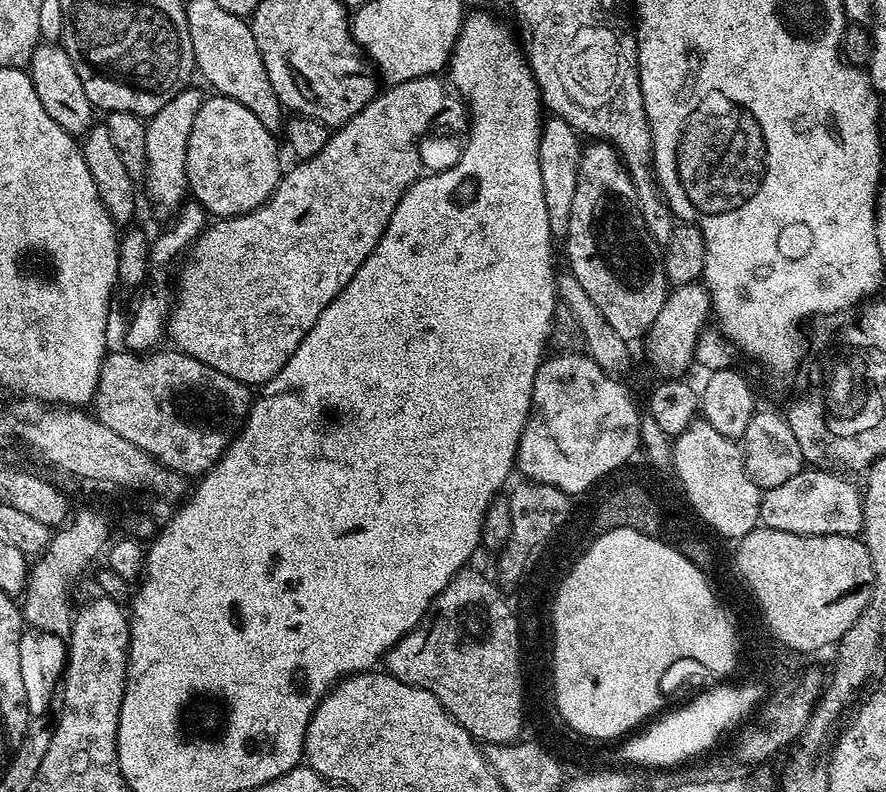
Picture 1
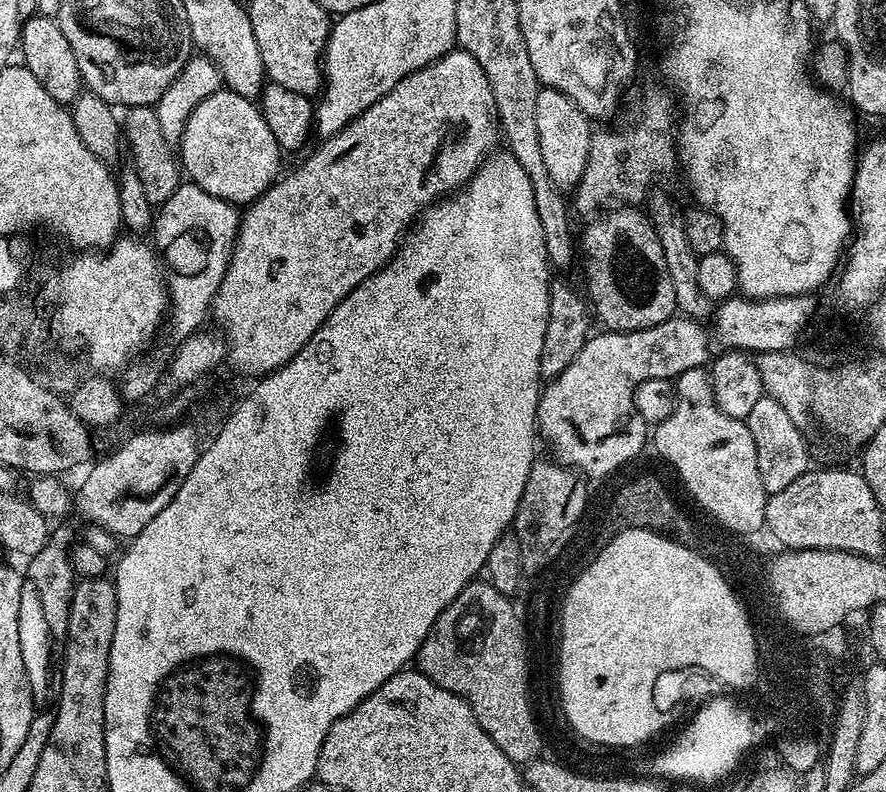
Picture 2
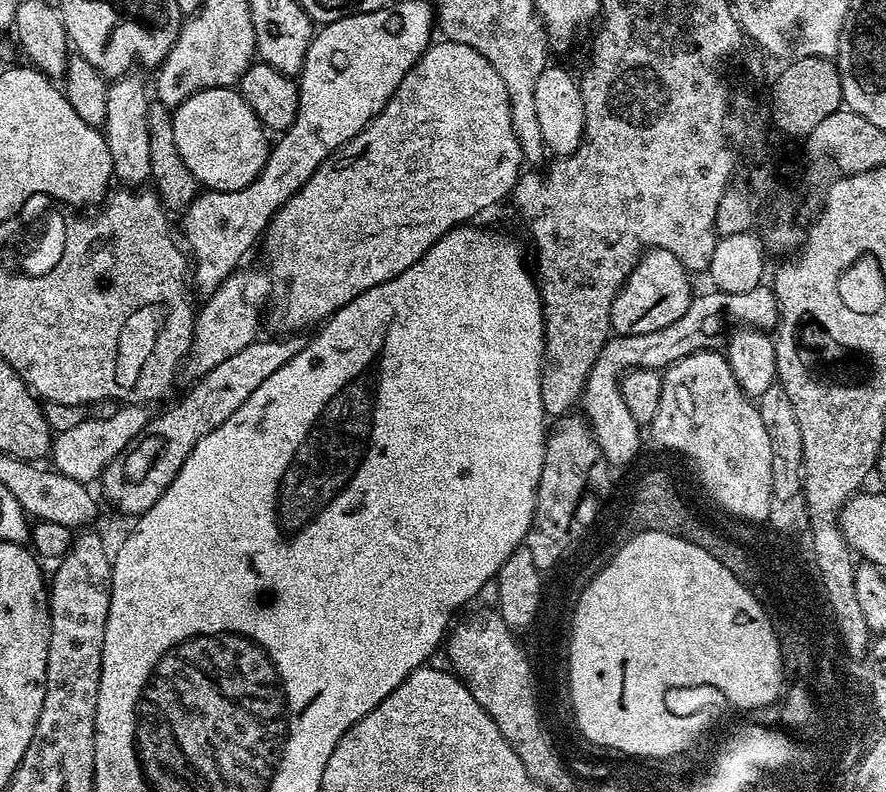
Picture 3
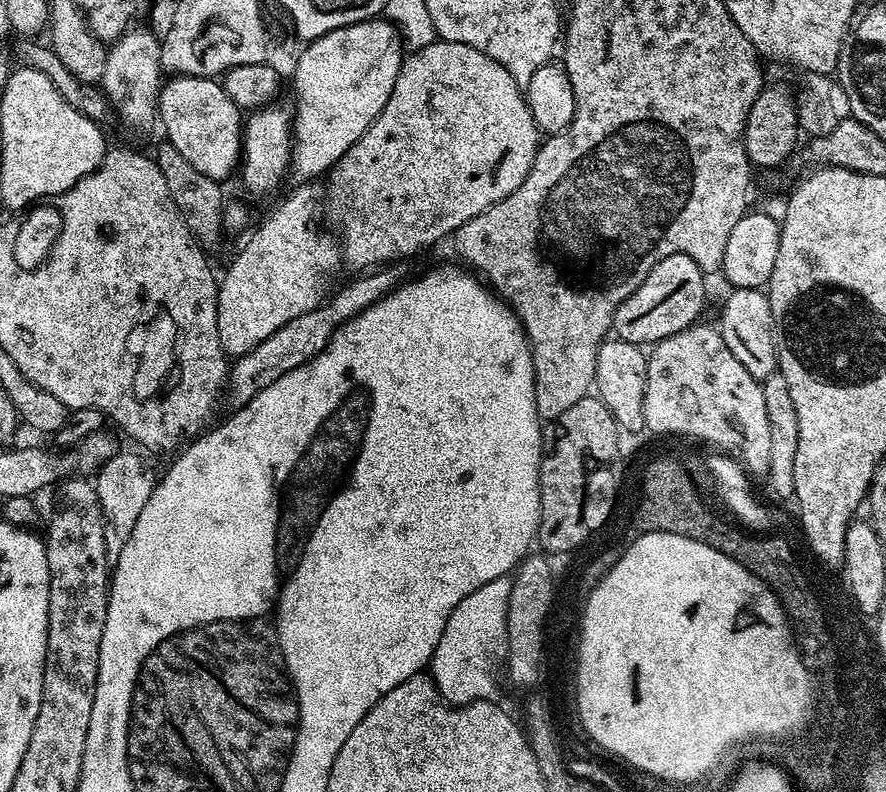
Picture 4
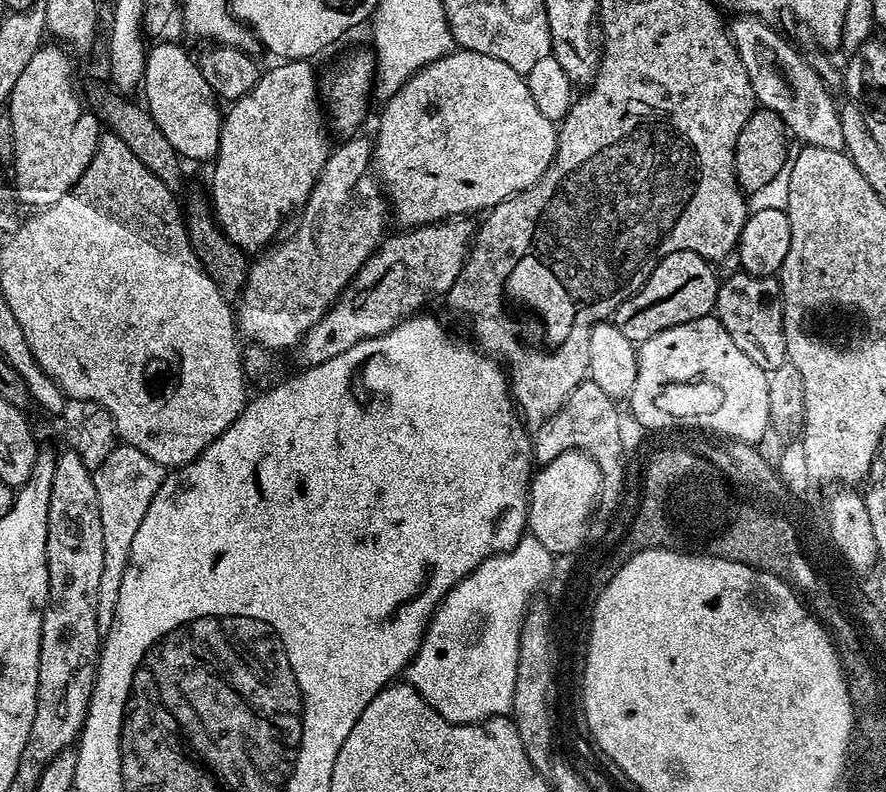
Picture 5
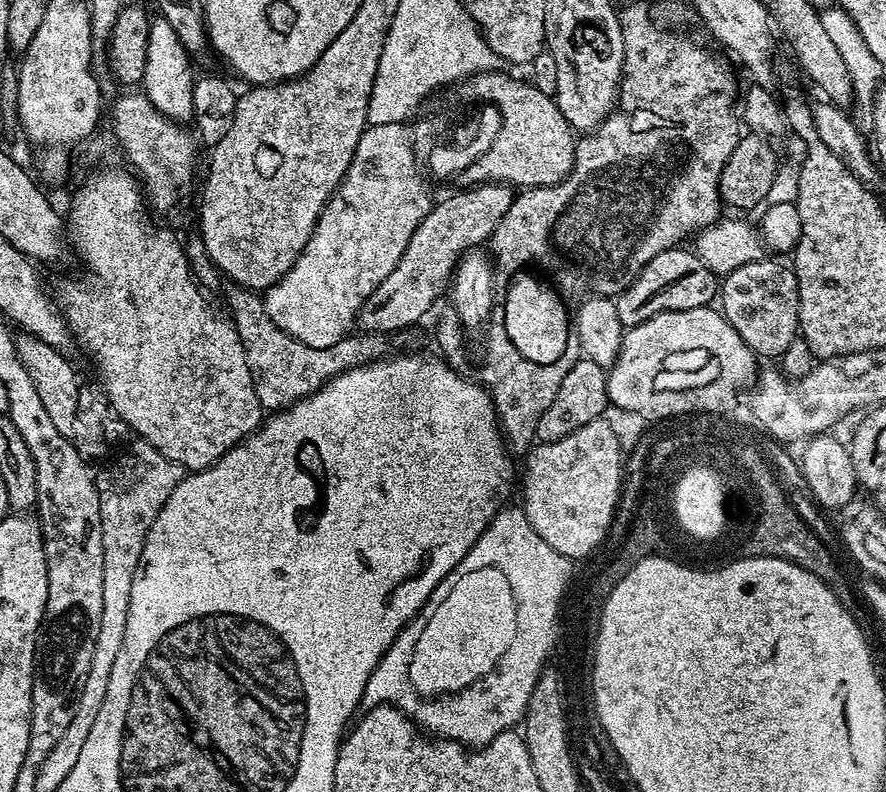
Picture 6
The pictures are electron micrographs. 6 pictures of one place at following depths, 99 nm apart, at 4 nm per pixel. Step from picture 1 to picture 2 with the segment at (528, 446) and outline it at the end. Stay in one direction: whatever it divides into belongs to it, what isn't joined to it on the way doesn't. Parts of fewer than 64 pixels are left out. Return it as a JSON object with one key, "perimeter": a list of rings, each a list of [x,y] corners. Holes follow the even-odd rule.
{"perimeter":[[[680,314],[677,315],[675,318],[671,320],[667,320],[666,322],[662,322],[658,326],[650,326],[649,328],[643,328],[642,330],[634,330],[633,332],[609,332],[607,330],[600,330],[600,333],[589,335],[589,338],[587,342],[582,346],[582,350],[578,350],[578,354],[574,358],[574,362],[570,362],[570,366],[566,366],[566,370],[562,370],[562,374],[558,374],[557,376],[551,377],[543,385],[541,394],[540,394],[540,405],[538,406],[538,414],[536,415],[536,422],[538,425],[538,436],[541,441],[545,445],[555,445],[557,451],[561,452],[561,455],[564,456],[564,460],[569,460],[573,462],[574,464],[580,464],[581,467],[588,469],[588,472],[594,472],[594,473],[604,473],[608,472],[609,468],[614,468],[616,464],[620,464],[620,461],[625,460],[628,458],[628,456],[632,455],[632,453],[637,454],[638,456],[643,453],[644,450],[644,444],[646,448],[646,441],[649,439],[650,436],[650,428],[649,425],[645,424],[644,419],[642,418],[642,414],[638,414],[638,410],[636,409],[636,391],[638,390],[638,386],[642,386],[642,382],[646,382],[650,378],[662,378],[663,380],[670,380],[675,381],[677,376],[681,376],[683,372],[686,370],[690,370],[691,368],[704,368],[705,365],[709,363],[710,355],[708,356],[708,332],[706,329],[704,329],[705,325],[701,323],[699,320],[689,320],[687,316]]]}

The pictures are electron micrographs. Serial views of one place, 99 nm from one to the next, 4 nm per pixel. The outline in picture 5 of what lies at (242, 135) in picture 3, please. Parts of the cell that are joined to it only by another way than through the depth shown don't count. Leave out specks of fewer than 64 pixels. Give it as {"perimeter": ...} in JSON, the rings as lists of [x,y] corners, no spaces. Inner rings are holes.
{"perimeter":[[[156,44],[153,48],[151,45],[147,54],[142,93],[148,99],[146,107],[158,129],[185,161],[211,161],[220,145],[222,108],[206,78],[202,78],[199,63],[176,44]]]}

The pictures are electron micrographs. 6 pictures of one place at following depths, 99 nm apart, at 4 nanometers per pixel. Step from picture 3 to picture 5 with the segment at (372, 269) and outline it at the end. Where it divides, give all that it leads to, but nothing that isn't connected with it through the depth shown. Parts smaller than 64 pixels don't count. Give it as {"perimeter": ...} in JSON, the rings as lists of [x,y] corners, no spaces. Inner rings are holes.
{"perimeter":[[[469,48],[453,50],[448,55],[430,62],[425,68],[419,68],[394,95],[387,97],[385,104],[388,105],[380,112],[380,125],[376,128],[376,136],[374,135],[372,168],[377,181],[386,189],[390,212],[395,223],[397,220],[400,223],[399,227],[404,230],[420,228],[423,224],[439,224],[442,220],[468,218],[473,215],[471,212],[483,213],[496,204],[501,204],[507,196],[513,196],[516,192],[534,186],[534,182],[538,182],[538,178],[546,174],[556,153],[557,125],[538,110],[522,73],[506,66],[506,62],[498,58],[490,58],[490,54],[478,54]]]}

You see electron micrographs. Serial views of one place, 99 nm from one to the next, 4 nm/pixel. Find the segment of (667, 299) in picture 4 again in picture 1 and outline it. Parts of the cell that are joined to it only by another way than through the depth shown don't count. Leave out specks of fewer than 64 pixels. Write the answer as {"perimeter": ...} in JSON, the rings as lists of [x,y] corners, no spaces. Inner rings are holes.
{"perimeter":[[[588,142],[583,145],[577,170],[577,189],[570,205],[569,236],[562,244],[568,251],[567,271],[582,282],[582,290],[590,294],[590,302],[602,310],[606,322],[627,342],[639,341],[654,326],[654,318],[666,302],[670,285],[664,273],[661,249],[646,230],[638,204],[636,187],[619,152],[607,142]]]}

